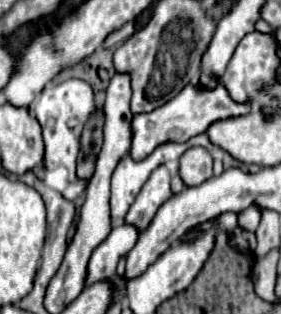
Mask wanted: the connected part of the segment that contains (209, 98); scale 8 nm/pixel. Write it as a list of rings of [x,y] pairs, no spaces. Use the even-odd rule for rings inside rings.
[[[219,81],[219,85],[215,85],[215,89],[199,89],[199,85],[191,83],[177,97],[173,97],[159,109],[133,117],[133,145],[131,145],[129,153],[137,161],[145,159],[149,153],[153,153],[153,149],[157,145],[161,145],[165,141],[187,141],[193,135],[205,133],[213,121],[247,115],[249,111],[251,111],[251,103],[231,101],[231,97],[221,81]]]

